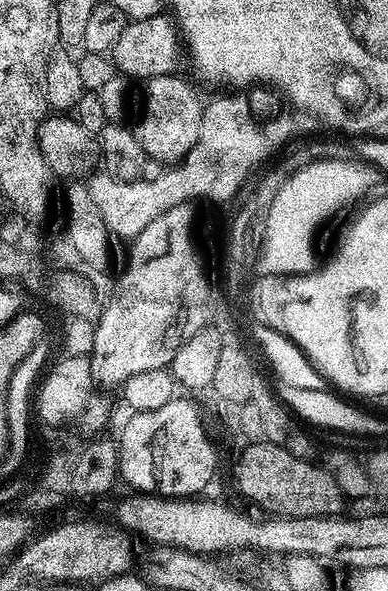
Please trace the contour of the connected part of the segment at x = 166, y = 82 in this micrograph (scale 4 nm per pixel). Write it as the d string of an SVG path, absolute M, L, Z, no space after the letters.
M177 74L158 76L146 81L147 97L143 100L144 116L133 131L141 150L148 160L157 160L160 165L174 166L193 150L197 142L197 130L201 130L201 114L204 101L199 100L194 90Z

